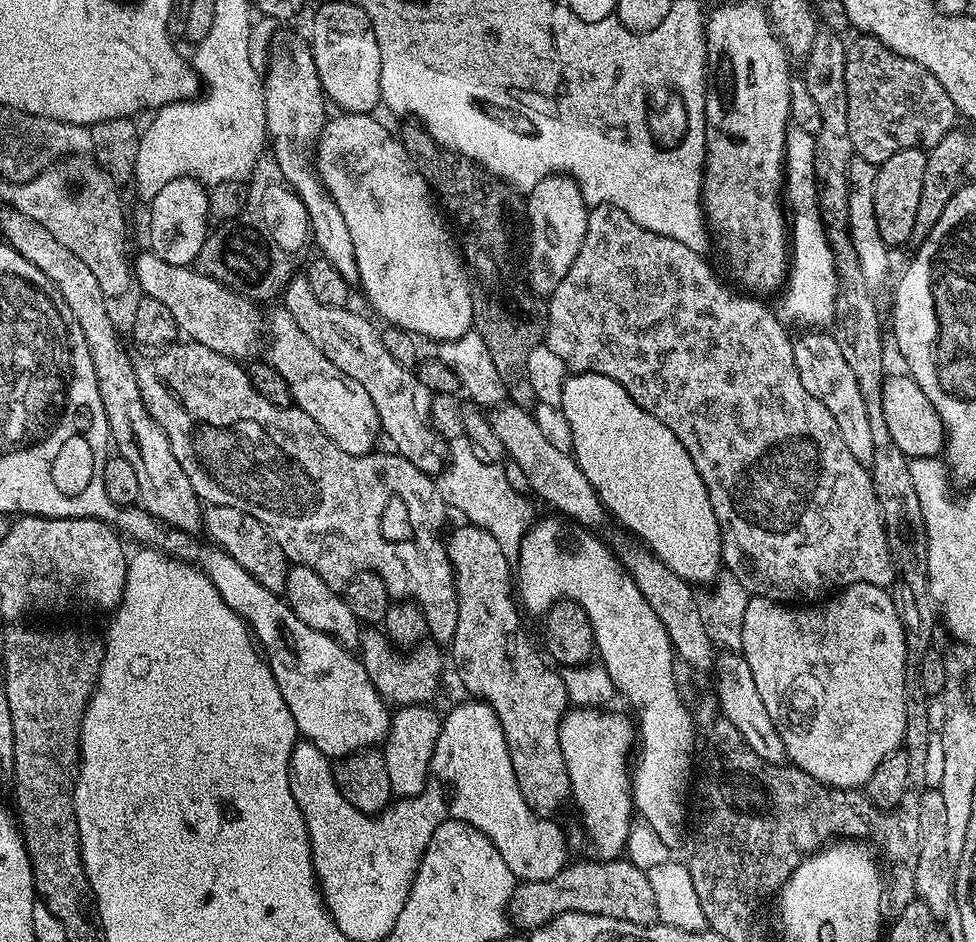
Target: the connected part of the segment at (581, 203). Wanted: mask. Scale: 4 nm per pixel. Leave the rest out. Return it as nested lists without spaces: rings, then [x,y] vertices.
[[[553,174],[542,178],[538,186],[527,193],[528,200],[528,277],[526,283],[533,293],[550,294],[566,278],[582,238],[586,238],[586,222],[590,205],[582,198],[582,190],[571,176]]]

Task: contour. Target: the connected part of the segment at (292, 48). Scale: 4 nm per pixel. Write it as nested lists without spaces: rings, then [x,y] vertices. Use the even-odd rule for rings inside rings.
[[[292,32],[285,36],[277,35],[272,42],[272,51],[268,53],[268,67],[262,79],[270,154],[278,162],[278,170],[282,170],[282,178],[286,178],[289,188],[305,206],[313,245],[315,242],[321,257],[330,262],[338,274],[342,274],[342,278],[350,282],[359,281],[354,238],[350,238],[346,218],[342,218],[342,210],[320,180],[314,163],[316,143],[326,123],[326,97],[314,66],[311,43]]]

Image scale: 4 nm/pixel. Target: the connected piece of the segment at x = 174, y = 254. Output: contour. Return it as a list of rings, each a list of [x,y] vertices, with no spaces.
[[[179,176],[166,182],[166,186],[158,190],[156,197],[150,201],[152,213],[148,216],[148,240],[152,243],[149,245],[151,251],[158,254],[158,258],[166,258],[166,262],[171,264],[191,265],[195,261],[200,244],[207,238],[210,231],[208,194],[209,189],[194,176]]]

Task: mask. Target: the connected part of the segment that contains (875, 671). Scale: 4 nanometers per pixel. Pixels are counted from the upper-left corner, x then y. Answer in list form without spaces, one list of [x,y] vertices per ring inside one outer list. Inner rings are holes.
[[[852,584],[849,588],[841,588],[835,594],[807,606],[789,606],[765,596],[752,596],[746,606],[746,618],[742,618],[740,652],[750,666],[750,674],[754,674],[754,686],[758,686],[758,694],[766,706],[766,714],[770,714],[770,719],[774,721],[782,738],[785,757],[818,782],[829,784],[831,788],[863,789],[870,774],[878,770],[878,762],[882,762],[886,754],[897,751],[903,745],[906,730],[906,638],[895,599],[890,595],[889,589],[869,584]]]

